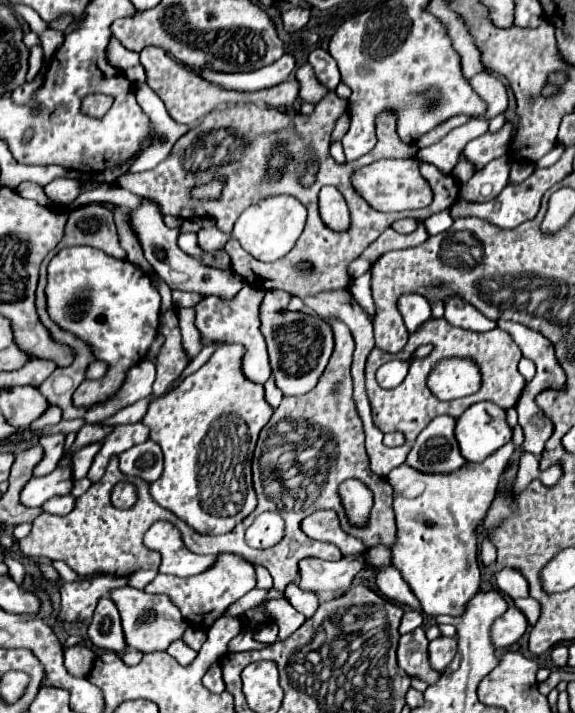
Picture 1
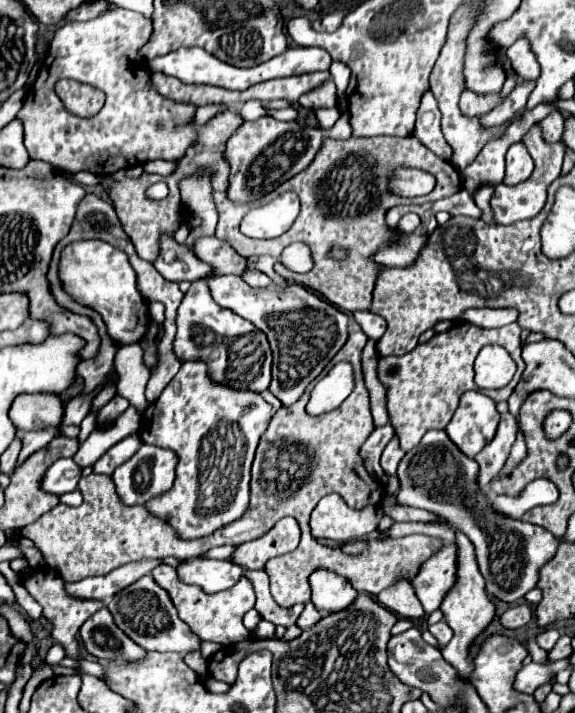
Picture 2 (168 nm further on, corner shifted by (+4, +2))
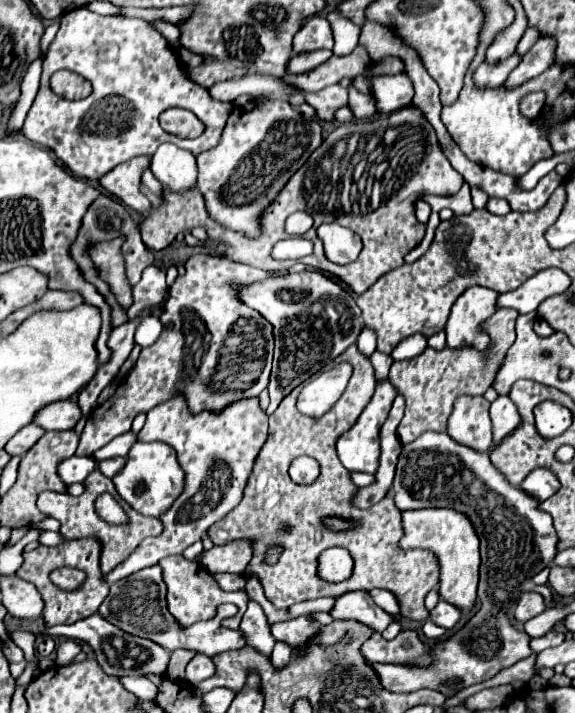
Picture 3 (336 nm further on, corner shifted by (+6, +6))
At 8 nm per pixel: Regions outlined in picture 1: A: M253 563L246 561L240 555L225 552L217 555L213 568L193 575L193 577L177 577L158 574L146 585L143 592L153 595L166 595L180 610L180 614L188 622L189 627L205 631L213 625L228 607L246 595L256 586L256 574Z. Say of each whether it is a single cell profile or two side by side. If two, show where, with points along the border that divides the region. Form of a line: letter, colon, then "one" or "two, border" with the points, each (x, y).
A: one

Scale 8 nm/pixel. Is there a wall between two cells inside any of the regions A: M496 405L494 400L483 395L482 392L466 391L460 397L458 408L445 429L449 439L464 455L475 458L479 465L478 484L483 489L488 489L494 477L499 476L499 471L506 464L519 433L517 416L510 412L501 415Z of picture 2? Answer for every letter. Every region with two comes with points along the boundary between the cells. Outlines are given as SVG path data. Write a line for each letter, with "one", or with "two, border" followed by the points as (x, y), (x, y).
A: two, border (501, 415), (493, 436), (475, 457)

